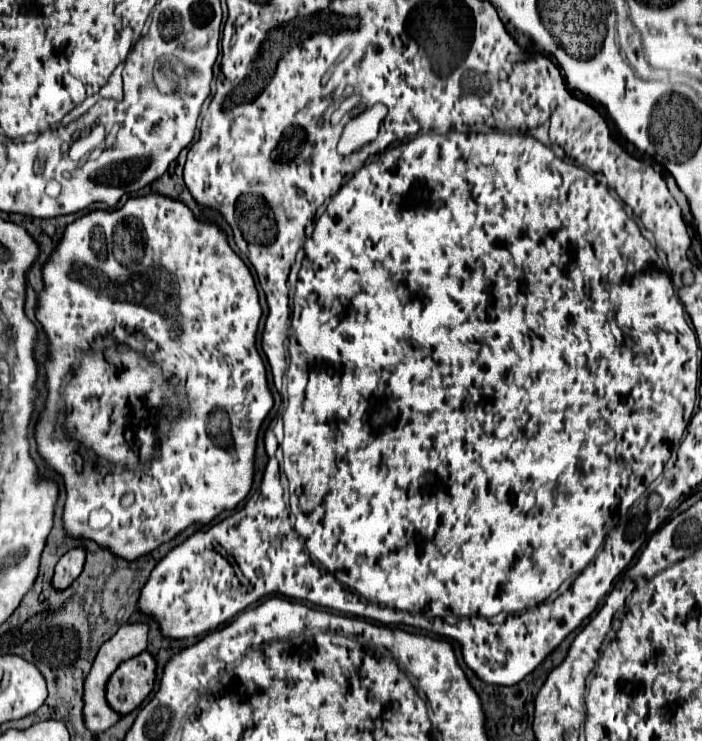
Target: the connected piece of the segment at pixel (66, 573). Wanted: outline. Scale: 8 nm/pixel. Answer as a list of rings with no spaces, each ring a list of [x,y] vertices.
[[[72,548],[68,550],[56,564],[54,576],[52,576],[52,588],[56,592],[62,592],[70,588],[70,584],[80,576],[84,566],[84,550],[82,548]]]

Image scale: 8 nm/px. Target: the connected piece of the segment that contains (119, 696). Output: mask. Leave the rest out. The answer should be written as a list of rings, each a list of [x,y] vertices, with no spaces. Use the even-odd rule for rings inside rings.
[[[148,652],[124,660],[106,682],[106,702],[116,714],[132,712],[152,690],[156,662]]]

